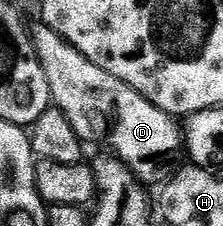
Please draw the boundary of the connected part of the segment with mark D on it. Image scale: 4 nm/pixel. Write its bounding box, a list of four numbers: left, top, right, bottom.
[30,22,186,186]

